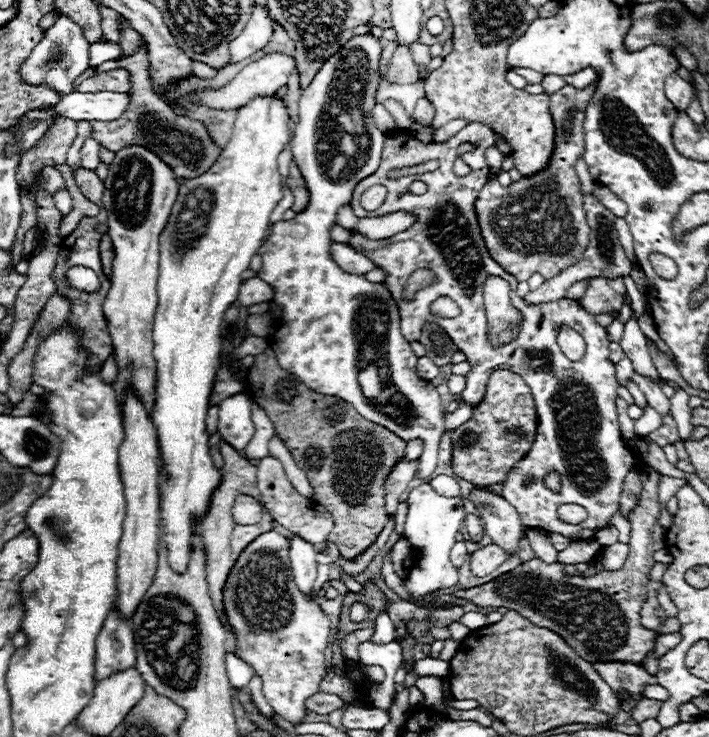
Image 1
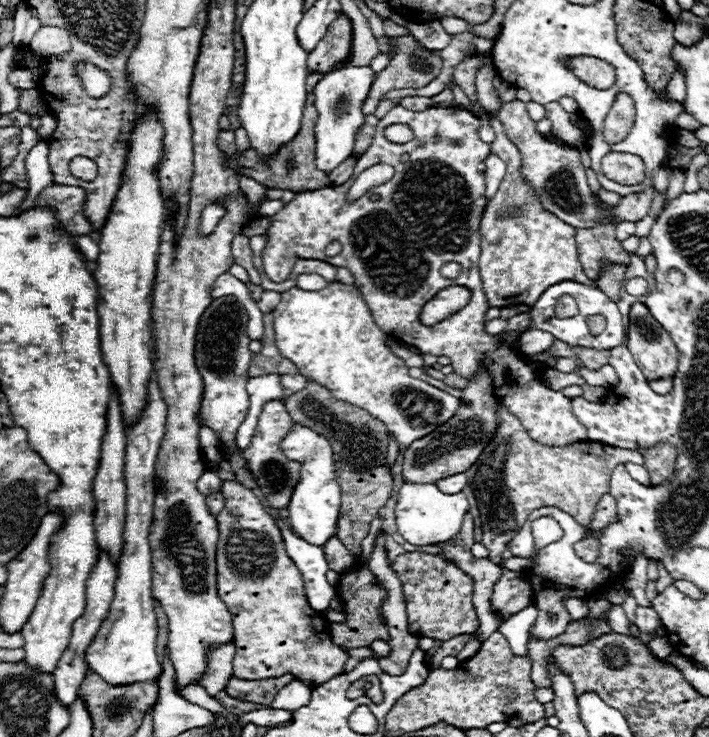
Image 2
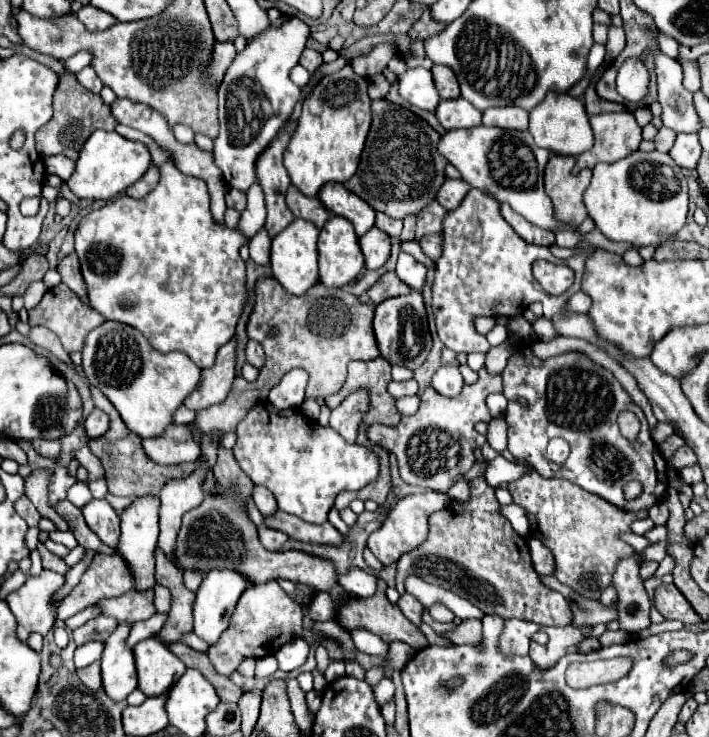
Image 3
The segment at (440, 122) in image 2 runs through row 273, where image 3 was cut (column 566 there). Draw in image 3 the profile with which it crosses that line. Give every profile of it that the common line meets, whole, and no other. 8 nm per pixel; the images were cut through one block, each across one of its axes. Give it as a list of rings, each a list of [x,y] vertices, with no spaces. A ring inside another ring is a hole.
[[[538,260],[534,262],[532,270],[534,270],[534,278],[542,284],[542,288],[550,290],[550,294],[554,296],[564,294],[574,282],[574,272],[564,264],[552,264],[546,260]],[[524,344],[508,358],[502,380],[504,396],[508,398],[504,414],[508,424],[508,450],[516,460],[530,462],[544,478],[566,478],[612,504],[624,500],[626,510],[650,508],[664,498],[668,488],[666,466],[650,436],[648,422],[610,370],[582,352],[564,352],[540,360],[534,356],[532,346]],[[518,396],[528,400],[528,408],[516,404]],[[624,410],[634,412],[640,420],[640,432],[634,442],[626,440],[618,428],[618,414]],[[554,436],[562,436],[570,444],[570,456],[562,466],[546,458],[546,444]],[[630,480],[642,482],[642,494],[626,502],[622,490]]]

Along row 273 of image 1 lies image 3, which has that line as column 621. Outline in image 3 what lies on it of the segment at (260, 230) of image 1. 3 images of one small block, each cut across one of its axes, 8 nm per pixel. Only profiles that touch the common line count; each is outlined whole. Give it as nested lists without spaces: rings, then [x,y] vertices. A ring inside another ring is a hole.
[[[638,150],[612,164],[596,164],[592,182],[584,192],[584,206],[608,240],[630,242],[636,248],[658,246],[686,224],[688,186],[682,170],[668,154]]]

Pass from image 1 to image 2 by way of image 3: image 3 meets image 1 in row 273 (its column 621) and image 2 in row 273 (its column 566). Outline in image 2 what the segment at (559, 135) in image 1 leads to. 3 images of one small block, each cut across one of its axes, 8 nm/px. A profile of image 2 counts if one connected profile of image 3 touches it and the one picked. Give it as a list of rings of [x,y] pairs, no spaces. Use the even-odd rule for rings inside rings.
[[[488,114],[490,126],[496,132],[496,140],[492,142],[492,152],[496,156],[500,156],[506,162],[506,176],[498,188],[498,192],[492,196],[492,200],[488,202],[484,214],[482,214],[482,222],[480,222],[480,234],[482,234],[482,254],[480,254],[480,276],[482,276],[482,286],[484,286],[484,294],[488,298],[490,306],[516,306],[516,304],[528,304],[534,306],[536,300],[542,296],[542,292],[562,280],[572,280],[572,282],[580,282],[586,286],[596,286],[596,280],[590,280],[584,274],[584,268],[578,260],[578,250],[576,250],[576,228],[572,228],[570,224],[566,224],[564,220],[560,220],[558,216],[554,216],[552,212],[544,210],[540,200],[534,194],[534,188],[530,188],[530,184],[526,184],[526,180],[522,178],[520,170],[522,170],[522,154],[516,148],[514,142],[510,142],[504,134],[502,122],[498,120],[496,114]]]

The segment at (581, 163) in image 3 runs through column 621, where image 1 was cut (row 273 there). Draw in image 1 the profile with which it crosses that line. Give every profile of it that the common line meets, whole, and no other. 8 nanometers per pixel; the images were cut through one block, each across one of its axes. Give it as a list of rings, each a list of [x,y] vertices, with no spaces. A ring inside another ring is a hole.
[[[126,146],[116,152],[114,162],[108,166],[108,178],[104,180],[102,206],[108,216],[108,236],[114,246],[114,262],[112,262],[112,288],[104,300],[104,312],[108,318],[108,332],[112,336],[112,344],[116,350],[116,360],[120,368],[118,380],[112,384],[118,394],[118,404],[122,402],[122,392],[128,384],[132,384],[134,392],[142,400],[144,408],[150,412],[154,408],[154,384],[156,384],[156,360],[152,356],[152,322],[156,310],[156,280],[160,270],[160,234],[168,224],[172,206],[178,196],[178,182],[172,168],[162,162],[152,150],[144,146]]]

